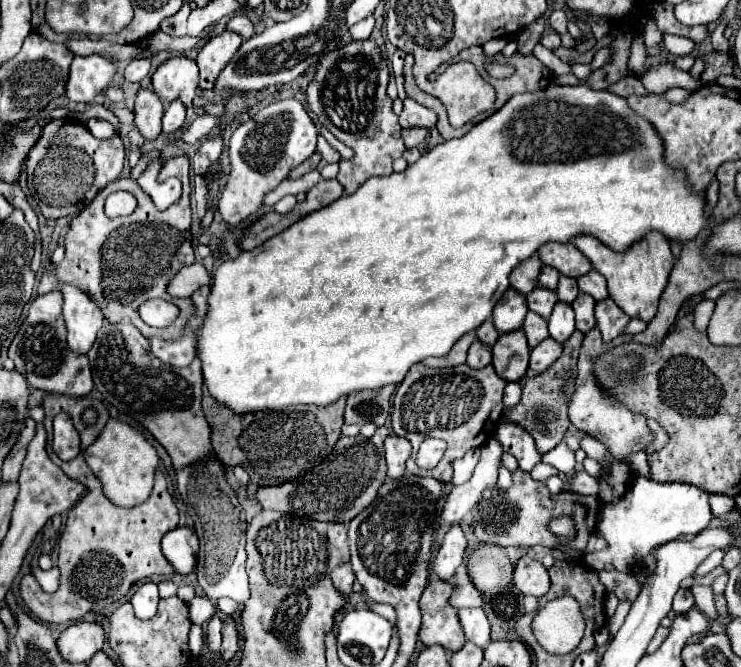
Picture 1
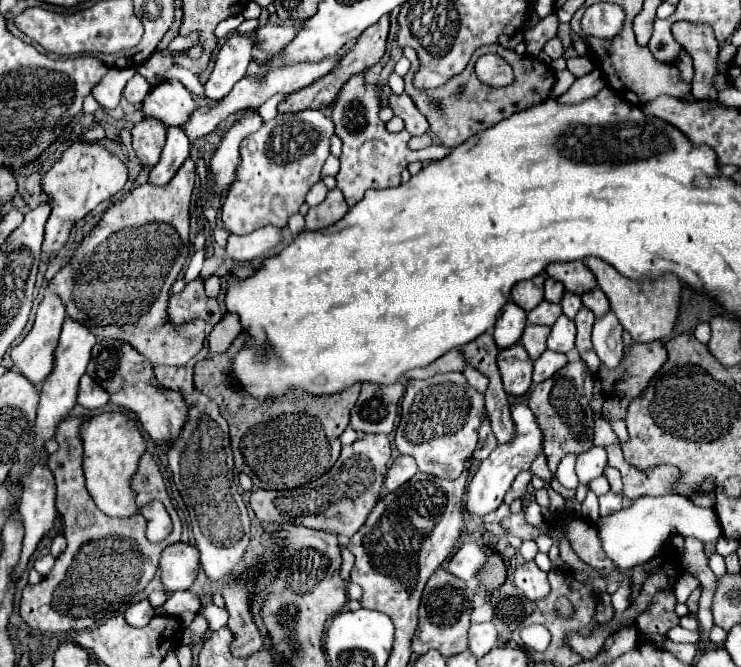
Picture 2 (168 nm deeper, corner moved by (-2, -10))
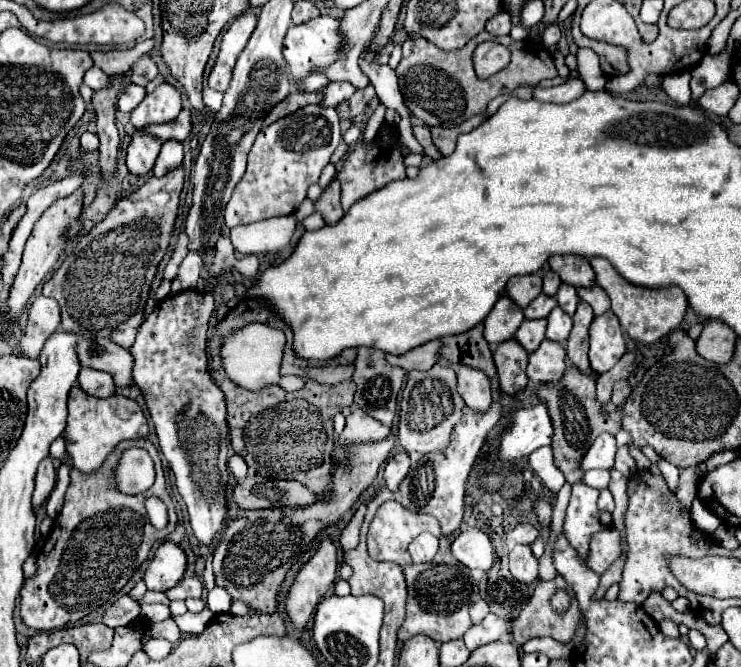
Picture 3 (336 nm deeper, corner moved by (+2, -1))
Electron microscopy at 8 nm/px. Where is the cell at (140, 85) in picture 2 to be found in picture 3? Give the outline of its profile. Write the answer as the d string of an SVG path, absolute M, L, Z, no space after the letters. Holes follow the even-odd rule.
M137 84L125 86L125 90L123 90L121 96L119 96L117 108L119 108L119 112L129 114L143 98L145 98L145 88L143 88L143 86L137 86Z

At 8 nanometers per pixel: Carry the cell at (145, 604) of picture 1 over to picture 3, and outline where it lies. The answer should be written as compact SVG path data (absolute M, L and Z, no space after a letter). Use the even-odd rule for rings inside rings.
M121 596L115 604L111 604L105 614L103 614L103 624L109 628L119 628L119 626L127 626L131 622L135 622L139 618L141 606L137 604L137 600L129 598L129 596Z

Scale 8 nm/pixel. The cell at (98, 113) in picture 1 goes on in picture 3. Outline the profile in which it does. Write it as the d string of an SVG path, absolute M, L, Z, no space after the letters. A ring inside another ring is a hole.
M83 132L81 134L81 146L79 146L79 152L85 154L85 152L93 152L99 148L99 138L97 134L91 134L91 132Z

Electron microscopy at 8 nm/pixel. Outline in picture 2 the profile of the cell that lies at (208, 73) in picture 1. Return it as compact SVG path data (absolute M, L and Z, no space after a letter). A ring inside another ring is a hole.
M231 33L227 37L227 41L221 45L215 57L215 67L207 83L203 85L207 99L219 101L233 89L233 85L247 71L247 65L251 61L251 49L253 49L251 37L239 33Z

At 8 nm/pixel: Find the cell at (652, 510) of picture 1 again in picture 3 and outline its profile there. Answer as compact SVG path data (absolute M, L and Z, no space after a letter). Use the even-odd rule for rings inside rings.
M699 498L693 500L691 520L693 520L693 524L697 526L697 530L701 530L701 532L705 532L705 534L713 534L713 532L717 530L717 526L721 524L721 520L709 510L707 504L705 504L703 500L699 500Z

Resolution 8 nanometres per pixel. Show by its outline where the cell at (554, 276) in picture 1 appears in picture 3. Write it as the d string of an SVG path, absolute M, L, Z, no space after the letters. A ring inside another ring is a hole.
M547 270L543 276L543 292L549 296L555 296L559 284L561 284L561 278L553 270Z

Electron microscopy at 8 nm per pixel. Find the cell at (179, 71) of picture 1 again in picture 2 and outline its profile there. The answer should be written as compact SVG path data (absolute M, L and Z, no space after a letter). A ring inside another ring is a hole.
M177 79L155 85L143 101L145 117L155 117L165 125L183 125L195 111L191 91Z

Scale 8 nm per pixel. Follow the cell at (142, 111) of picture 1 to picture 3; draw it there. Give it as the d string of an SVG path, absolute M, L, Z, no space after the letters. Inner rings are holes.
M135 130L125 156L125 164L129 172L133 176L147 176L155 166L159 150L161 150L161 142L149 138L149 134L145 134L143 130Z

